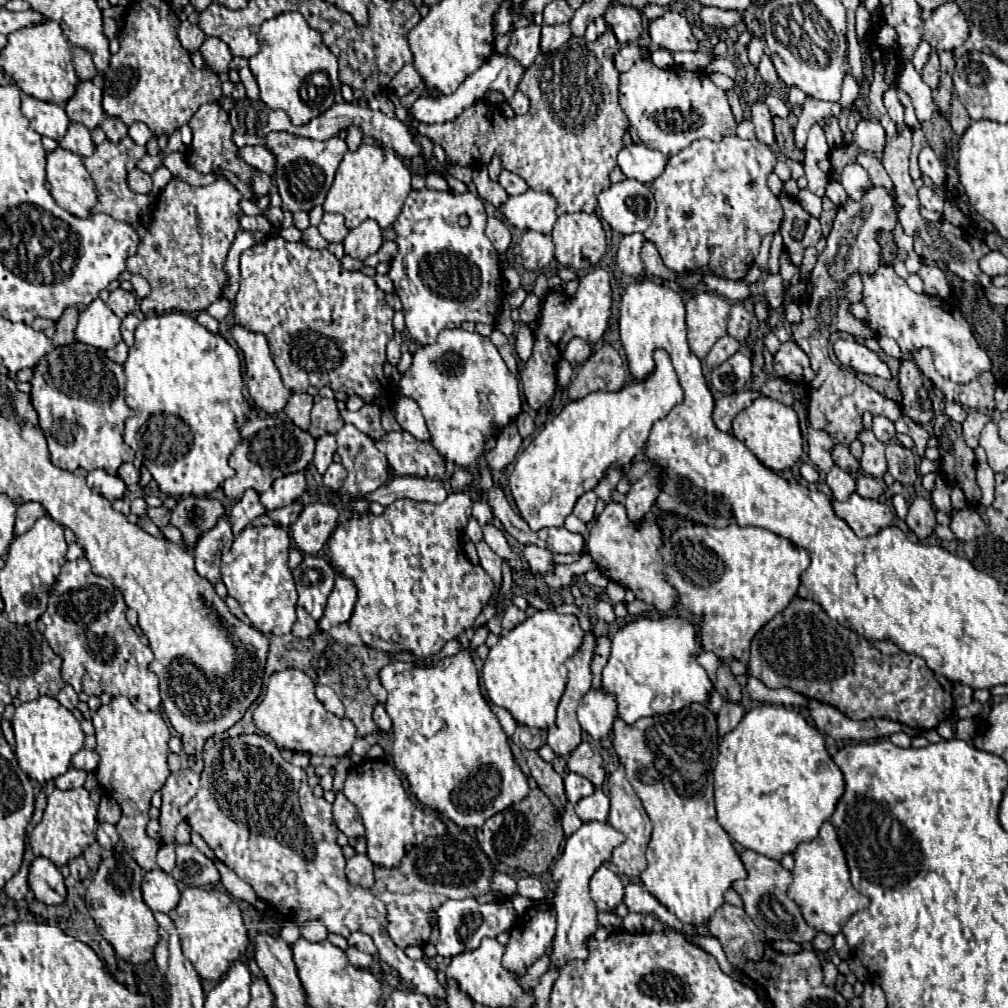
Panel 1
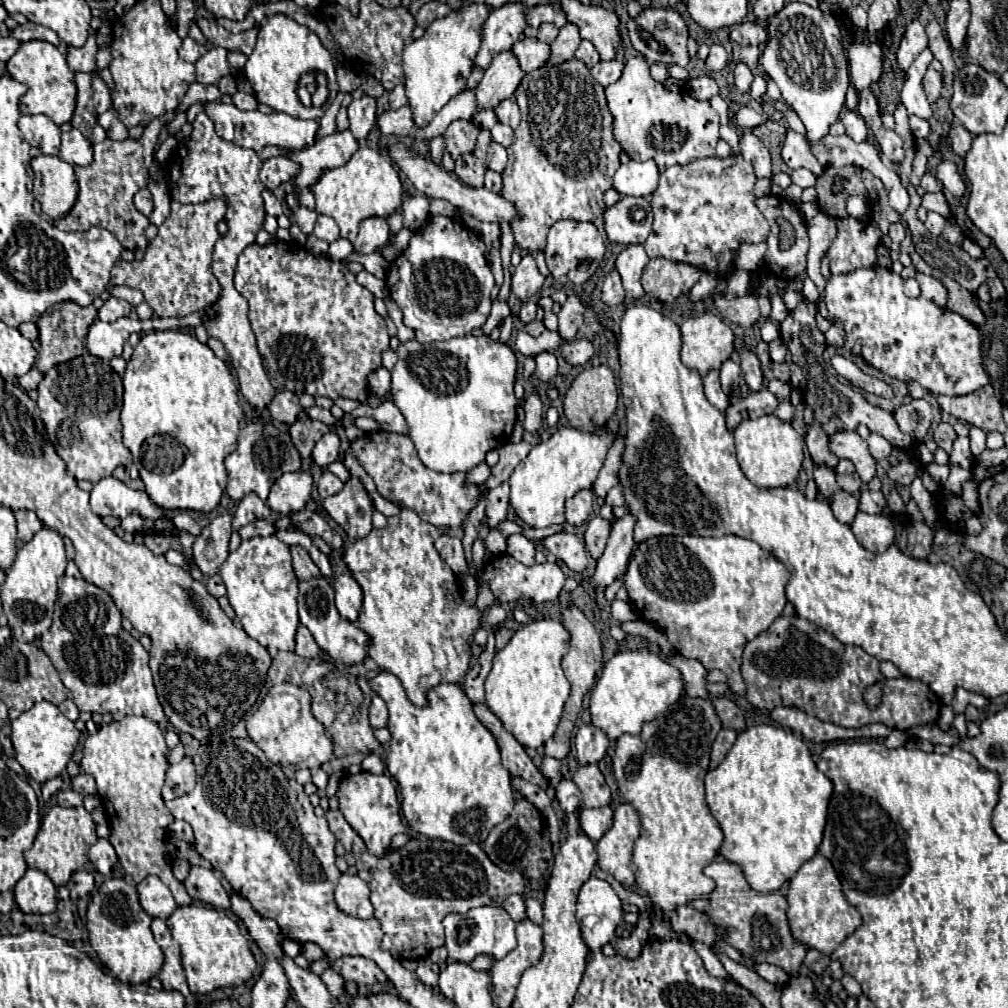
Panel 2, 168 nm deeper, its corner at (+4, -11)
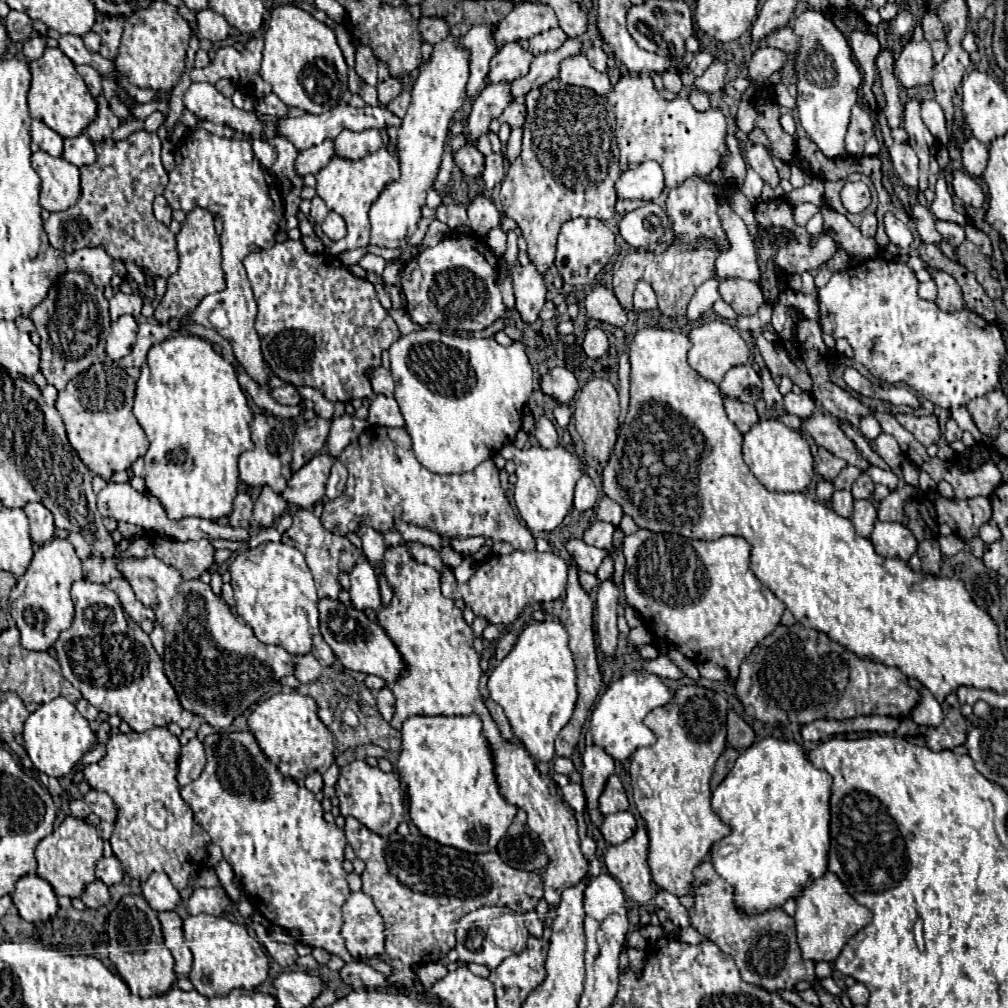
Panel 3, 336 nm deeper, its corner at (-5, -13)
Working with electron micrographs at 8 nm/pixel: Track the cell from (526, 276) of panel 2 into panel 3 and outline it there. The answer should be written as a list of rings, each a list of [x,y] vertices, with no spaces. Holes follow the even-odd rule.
[[[530,262],[528,266],[512,266],[512,286],[516,294],[516,310],[526,324],[534,324],[538,320],[538,312],[546,302],[546,284],[544,276]]]

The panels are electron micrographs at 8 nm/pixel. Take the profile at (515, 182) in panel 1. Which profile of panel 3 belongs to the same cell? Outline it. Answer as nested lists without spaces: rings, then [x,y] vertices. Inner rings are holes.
[[[492,152],[490,156],[486,156],[486,166],[484,166],[482,178],[484,178],[488,190],[492,190],[498,182],[502,182],[502,178],[504,178],[504,154]]]

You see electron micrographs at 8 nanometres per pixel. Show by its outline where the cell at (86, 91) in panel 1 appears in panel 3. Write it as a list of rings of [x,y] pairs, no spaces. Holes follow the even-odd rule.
[[[76,66],[76,70],[84,78],[86,86],[90,88],[90,94],[96,98],[102,92],[102,78],[100,78],[100,74],[94,68],[88,68],[88,66]]]

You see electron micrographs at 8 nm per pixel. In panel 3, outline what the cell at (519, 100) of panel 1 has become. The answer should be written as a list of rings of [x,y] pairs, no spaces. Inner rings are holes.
[[[514,100],[514,102],[500,114],[498,122],[500,122],[500,124],[506,122],[506,124],[510,124],[512,128],[522,128],[524,118],[526,118],[526,106],[524,106],[524,102]]]

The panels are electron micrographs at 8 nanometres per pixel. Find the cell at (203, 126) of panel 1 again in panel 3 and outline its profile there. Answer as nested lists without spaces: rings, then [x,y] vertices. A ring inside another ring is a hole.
[[[196,128],[186,136],[186,142],[174,152],[175,168],[169,173],[169,182],[164,190],[168,204],[174,210],[192,212],[196,206],[212,210],[224,224],[220,242],[222,242],[222,268],[226,274],[226,288],[204,296],[204,300],[186,316],[188,322],[213,328],[230,342],[236,360],[246,370],[246,374],[258,384],[268,382],[266,362],[260,352],[260,338],[254,330],[256,318],[256,300],[246,278],[242,260],[258,250],[272,248],[276,244],[281,213],[284,210],[278,180],[258,162],[252,152],[250,142],[246,140],[228,140],[216,134],[210,134],[204,128]],[[224,308],[225,313],[212,310]],[[212,312],[212,314],[210,314]],[[226,327],[226,328],[225,328]],[[222,329],[222,330],[221,330]]]

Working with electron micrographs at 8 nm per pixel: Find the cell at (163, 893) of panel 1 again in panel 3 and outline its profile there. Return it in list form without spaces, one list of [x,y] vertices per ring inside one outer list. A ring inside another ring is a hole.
[[[154,872],[142,886],[142,896],[156,912],[174,910],[180,904],[180,894],[168,880],[166,872]]]

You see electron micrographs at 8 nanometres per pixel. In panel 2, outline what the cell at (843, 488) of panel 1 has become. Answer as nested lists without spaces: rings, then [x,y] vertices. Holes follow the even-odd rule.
[[[837,490],[835,494],[831,494],[829,504],[831,504],[831,510],[833,510],[835,518],[837,518],[841,524],[851,524],[851,520],[855,518],[859,500],[857,500],[857,496],[847,494],[845,490]]]

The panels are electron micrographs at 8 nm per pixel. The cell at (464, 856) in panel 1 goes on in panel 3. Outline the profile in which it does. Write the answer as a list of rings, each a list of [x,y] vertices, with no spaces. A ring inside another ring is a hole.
[[[352,816],[346,818],[344,834],[346,834],[348,844],[354,848],[356,856],[366,864],[366,870],[362,874],[362,892],[374,900],[376,910],[384,918],[386,954],[388,954],[388,964],[394,968],[388,980],[394,986],[402,986],[402,988],[412,986],[416,978],[416,972],[412,970],[412,966],[438,962],[442,956],[446,956],[448,950],[454,948],[456,924],[468,912],[482,908],[482,906],[508,906],[512,912],[524,914],[524,912],[534,910],[544,894],[542,878],[536,872],[516,870],[504,864],[496,852],[468,854],[468,852],[438,844],[420,834],[400,836],[398,832],[392,832],[384,840],[382,836],[368,830],[364,824],[360,824]]]

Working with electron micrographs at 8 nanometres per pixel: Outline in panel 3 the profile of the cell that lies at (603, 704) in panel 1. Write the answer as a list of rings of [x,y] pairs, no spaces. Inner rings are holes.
[[[588,746],[584,756],[582,756],[582,788],[586,794],[586,806],[588,806],[588,814],[590,820],[596,828],[600,828],[602,824],[602,814],[598,810],[598,798],[600,792],[604,790],[604,784],[608,780],[608,776],[614,774],[614,760],[600,748],[600,746]]]

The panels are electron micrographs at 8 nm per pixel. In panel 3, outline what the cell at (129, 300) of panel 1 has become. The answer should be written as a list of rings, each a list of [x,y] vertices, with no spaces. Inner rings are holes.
[[[116,292],[112,296],[112,300],[110,300],[110,318],[114,322],[124,314],[132,314],[133,317],[137,317],[141,314],[143,304],[143,299],[136,293],[124,294],[124,292]]]

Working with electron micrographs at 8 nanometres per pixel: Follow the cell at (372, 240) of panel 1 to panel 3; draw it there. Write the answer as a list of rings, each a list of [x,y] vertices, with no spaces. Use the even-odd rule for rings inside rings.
[[[448,36],[434,46],[430,62],[424,62],[420,66],[420,74],[412,88],[412,102],[406,110],[406,116],[402,118],[402,124],[398,126],[396,148],[400,178],[390,182],[370,208],[370,244],[380,248],[400,248],[416,232],[422,218],[420,210],[422,206],[426,206],[426,194],[432,188],[440,170],[450,120],[466,100],[466,82],[468,52],[458,48],[456,36]]]

